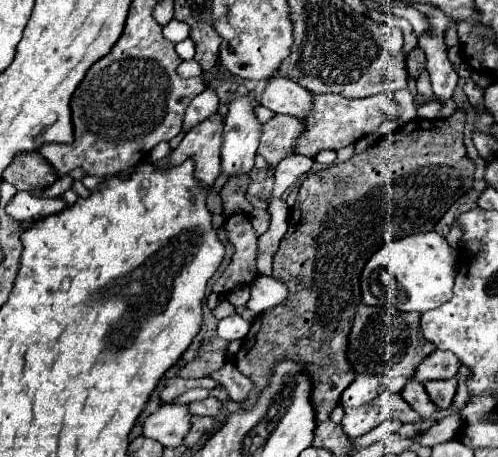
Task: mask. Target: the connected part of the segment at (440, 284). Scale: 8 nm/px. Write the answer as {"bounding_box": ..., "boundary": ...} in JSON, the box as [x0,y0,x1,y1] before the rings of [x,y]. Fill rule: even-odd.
{"bounding_box":[362,231,460,313],"boundary":[[[436,231],[416,233],[398,241],[390,241],[378,249],[362,269],[362,303],[426,313],[444,305],[452,297],[452,285],[458,267],[460,255]]]}

